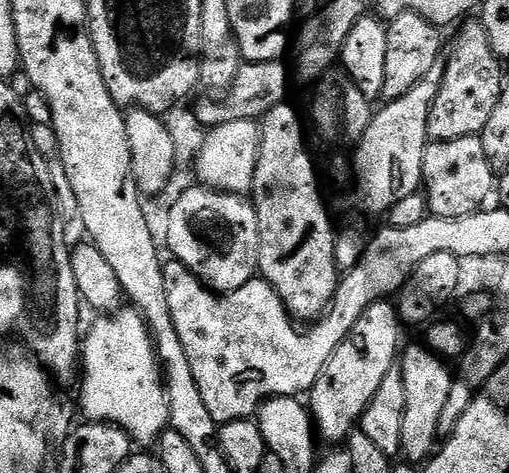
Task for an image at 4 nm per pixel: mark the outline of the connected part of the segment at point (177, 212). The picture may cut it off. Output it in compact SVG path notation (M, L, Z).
M201 183L195 186L195 189L184 190L170 205L170 214L166 217L169 256L184 263L207 289L231 293L255 280L258 273L260 235L256 211L245 196L220 193Z

